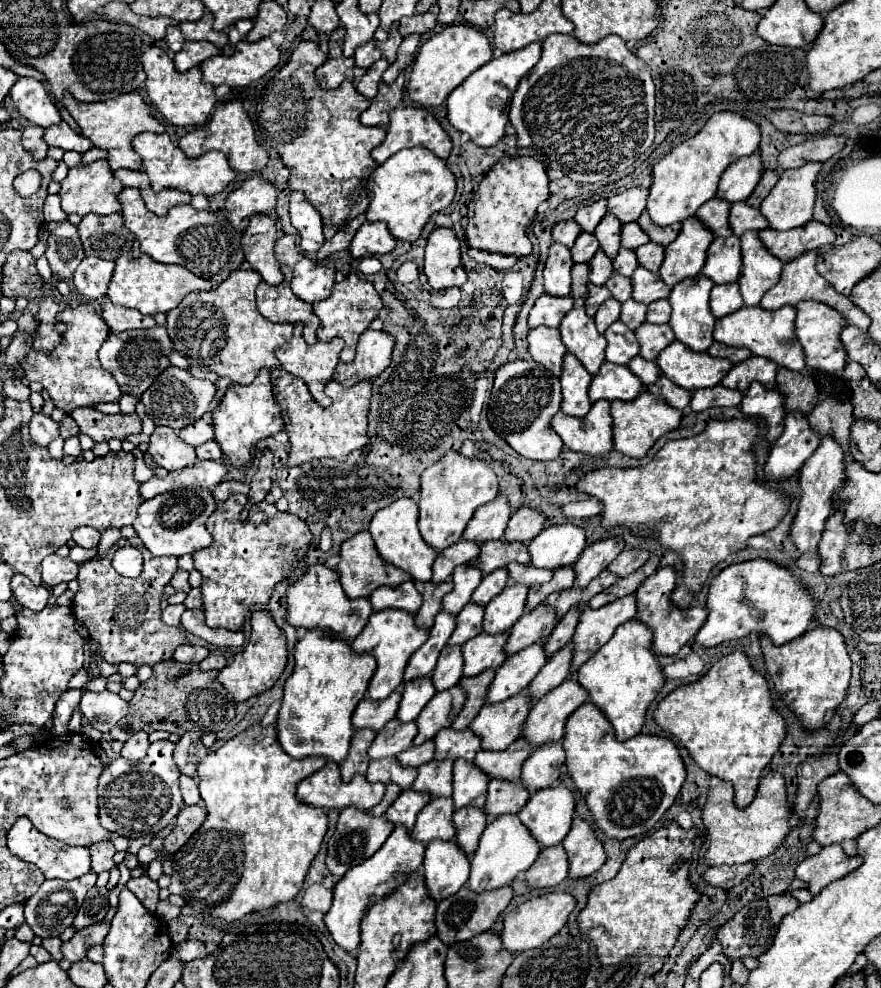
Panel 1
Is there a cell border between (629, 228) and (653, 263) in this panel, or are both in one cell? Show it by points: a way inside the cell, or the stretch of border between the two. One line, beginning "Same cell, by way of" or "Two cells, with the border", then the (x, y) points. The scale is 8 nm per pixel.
Two cells, with the border (635, 250), (638, 249), (638, 247), (645, 245), (646, 243), (648, 243), (648, 241), (651, 240)

